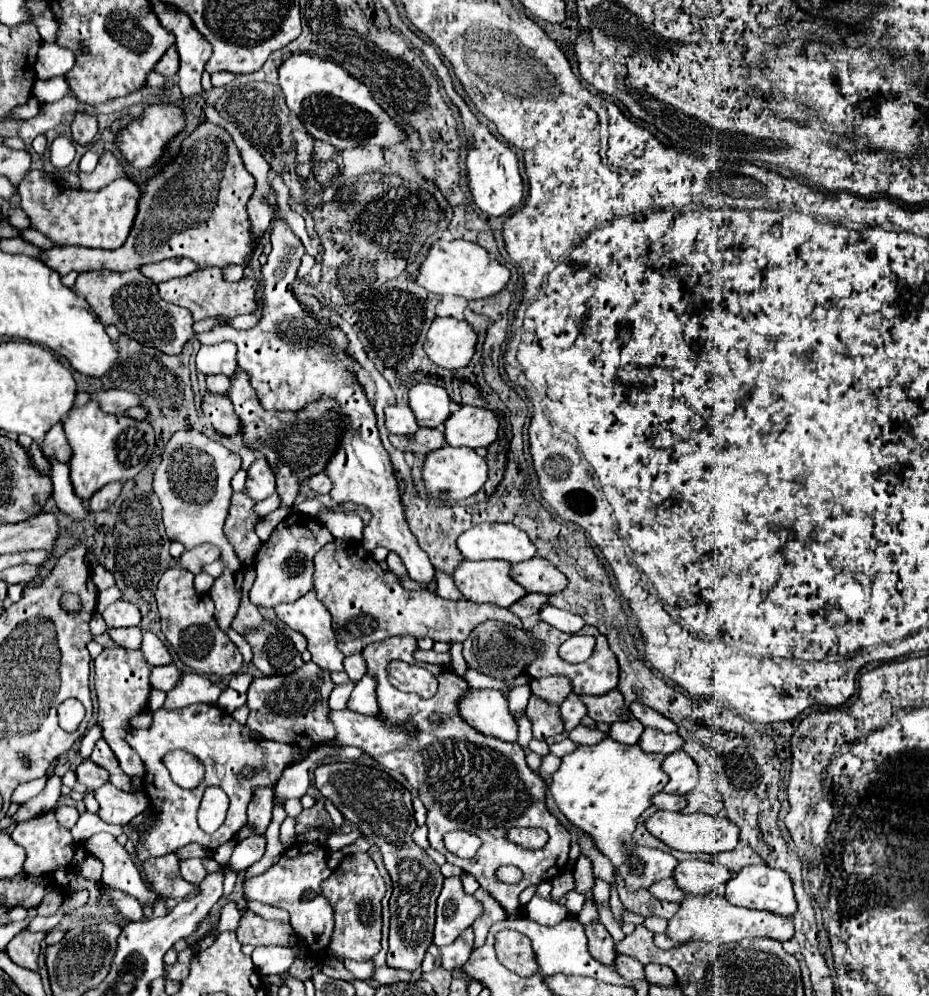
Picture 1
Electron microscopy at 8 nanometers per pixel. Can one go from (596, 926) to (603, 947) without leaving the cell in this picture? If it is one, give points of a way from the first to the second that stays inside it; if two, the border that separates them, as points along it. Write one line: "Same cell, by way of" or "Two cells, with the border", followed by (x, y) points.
Same cell, by way of (600, 947)

